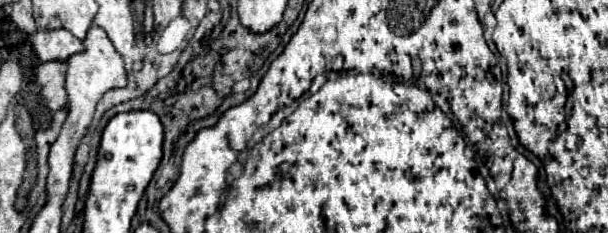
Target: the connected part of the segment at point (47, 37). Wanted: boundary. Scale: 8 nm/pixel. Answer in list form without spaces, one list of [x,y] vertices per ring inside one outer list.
[[[67,29],[39,31],[31,41],[41,61],[67,61],[71,55],[83,51],[83,43]]]

